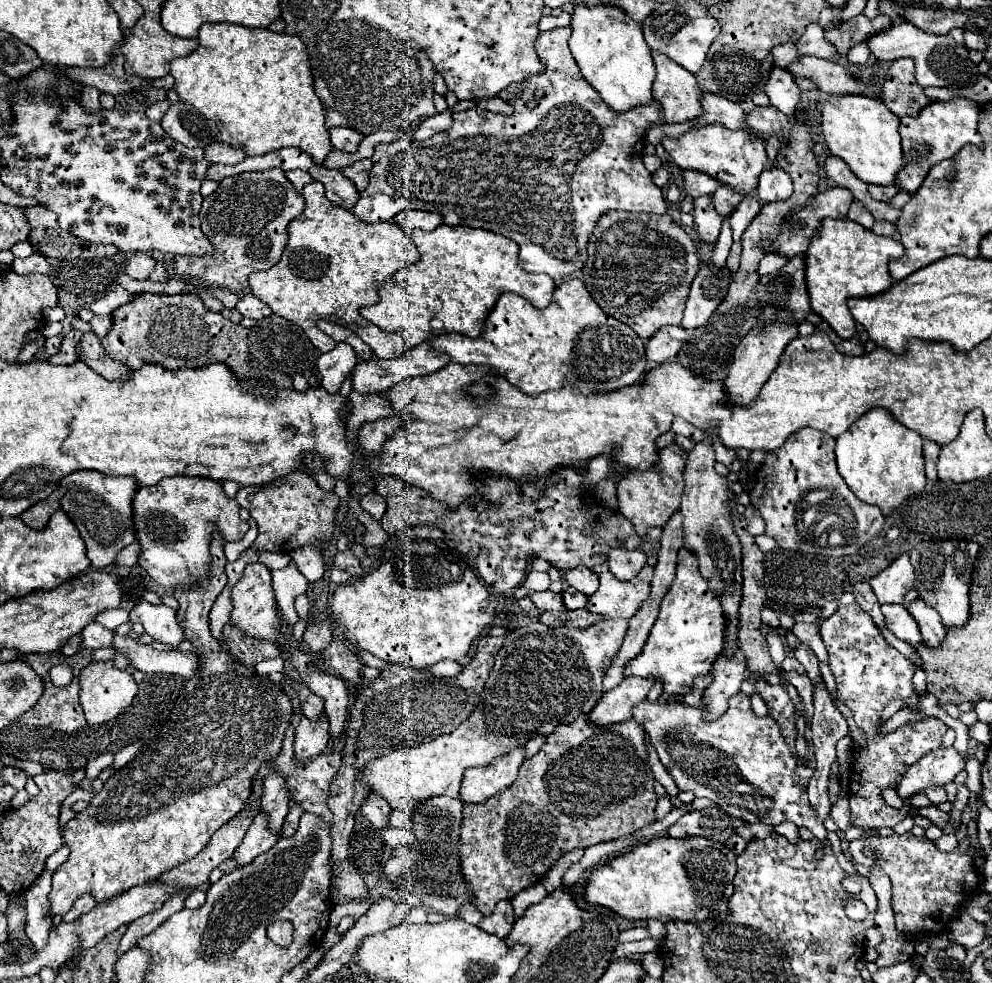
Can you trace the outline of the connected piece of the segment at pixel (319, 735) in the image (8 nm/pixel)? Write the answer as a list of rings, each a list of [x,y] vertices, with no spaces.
[[[321,715],[319,721],[309,721],[307,717],[301,717],[295,729],[295,741],[293,741],[297,767],[301,767],[303,761],[309,761],[325,751],[327,741],[329,741],[327,729],[329,729],[329,721],[325,715]]]

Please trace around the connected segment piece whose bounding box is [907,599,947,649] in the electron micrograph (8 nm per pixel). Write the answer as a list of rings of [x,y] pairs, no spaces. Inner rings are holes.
[[[919,599],[915,603],[911,603],[907,607],[907,611],[919,623],[919,629],[921,629],[921,635],[923,635],[923,643],[929,649],[939,649],[941,643],[943,643],[943,637],[947,635],[947,629],[943,627],[939,615],[935,615],[935,611],[931,611],[931,607],[927,607],[927,603],[921,603]]]

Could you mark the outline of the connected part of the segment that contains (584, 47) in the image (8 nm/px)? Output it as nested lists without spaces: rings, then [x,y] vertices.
[[[577,3],[571,15],[571,29],[569,49],[581,69],[581,75],[599,91],[613,111],[621,113],[637,107],[639,103],[651,101],[655,65],[639,23],[615,5],[599,3],[589,7],[585,3]]]

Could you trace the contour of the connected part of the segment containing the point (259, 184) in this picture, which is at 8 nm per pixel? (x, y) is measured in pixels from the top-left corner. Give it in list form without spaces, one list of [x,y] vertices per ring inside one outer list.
[[[281,169],[241,173],[227,177],[203,199],[203,235],[211,241],[213,253],[203,257],[177,255],[171,261],[175,279],[189,279],[201,285],[215,285],[243,295],[249,287],[249,273],[271,269],[289,239],[287,225],[303,213],[305,201],[289,183]]]

